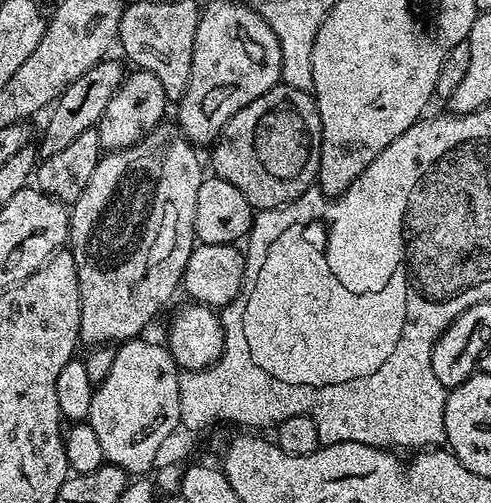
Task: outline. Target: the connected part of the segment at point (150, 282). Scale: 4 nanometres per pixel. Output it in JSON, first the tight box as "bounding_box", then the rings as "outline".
{"bounding_box":[68,123,206,346],"outline":[[[161,123],[137,143],[128,149],[108,151],[103,154],[94,167],[94,175],[90,175],[90,183],[86,183],[86,191],[78,195],[76,201],[71,202],[68,218],[68,245],[74,263],[78,267],[78,291],[82,299],[82,315],[80,316],[80,340],[85,346],[110,345],[131,341],[139,338],[143,329],[160,313],[160,308],[175,295],[176,289],[181,288],[186,271],[186,259],[190,259],[193,249],[198,242],[194,227],[194,206],[198,204],[198,187],[202,187],[206,176],[206,169],[200,166],[200,157],[197,146],[193,145],[175,124]]]}

